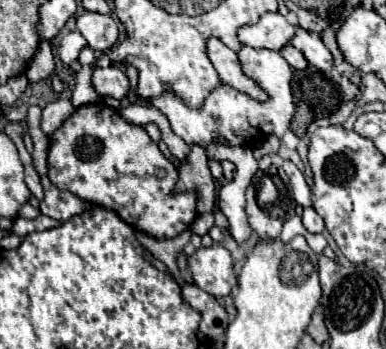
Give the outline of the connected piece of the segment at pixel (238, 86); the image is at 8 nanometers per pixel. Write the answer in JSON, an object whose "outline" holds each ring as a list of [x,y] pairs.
{"outline":[[[209,38],[207,42],[207,50],[209,50],[209,60],[213,62],[215,70],[219,72],[221,80],[229,86],[233,86],[235,90],[251,96],[253,100],[257,102],[265,102],[267,100],[267,94],[265,90],[249,76],[243,74],[241,70],[241,62],[239,62],[239,56],[237,52],[233,52],[231,48],[227,48],[221,40],[217,38]]]}

